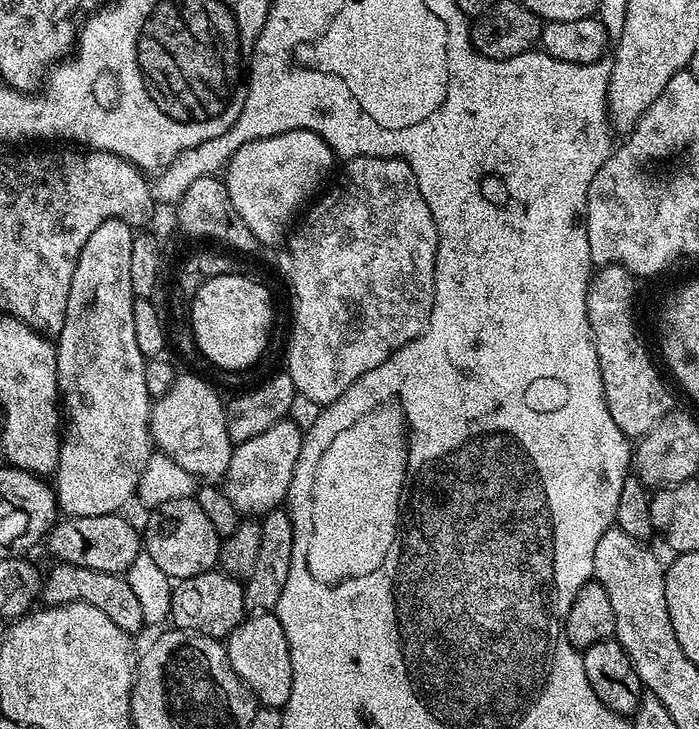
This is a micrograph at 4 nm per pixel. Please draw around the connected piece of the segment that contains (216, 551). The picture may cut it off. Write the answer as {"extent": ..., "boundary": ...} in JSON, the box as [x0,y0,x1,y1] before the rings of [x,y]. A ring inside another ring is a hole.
{"extent":[142,496,221,582],"boundary":[[[191,496],[174,501],[162,502],[162,506],[151,509],[148,529],[142,532],[142,548],[172,582],[194,578],[194,574],[213,571],[220,559],[221,536],[206,518],[206,510],[198,506]]]}

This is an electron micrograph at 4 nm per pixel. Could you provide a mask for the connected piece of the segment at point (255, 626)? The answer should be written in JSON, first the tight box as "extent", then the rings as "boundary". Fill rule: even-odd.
{"extent":[226,612,292,709],"boundary":[[[272,612],[249,615],[226,637],[226,651],[234,674],[251,690],[263,707],[283,709],[292,689],[290,646],[286,642],[286,630]]]}

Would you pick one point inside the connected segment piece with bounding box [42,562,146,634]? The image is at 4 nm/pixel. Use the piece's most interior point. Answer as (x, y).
(65, 583)

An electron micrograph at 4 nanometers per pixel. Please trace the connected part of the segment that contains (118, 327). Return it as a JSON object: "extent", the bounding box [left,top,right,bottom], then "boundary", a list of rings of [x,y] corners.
{"extent":[54,220,154,517],"boundary":[[[107,220],[86,238],[86,246],[82,246],[82,254],[78,254],[78,266],[74,270],[74,279],[70,282],[70,294],[66,298],[66,318],[60,331],[56,346],[56,377],[62,397],[62,412],[66,417],[66,427],[60,441],[60,457],[54,473],[54,491],[59,511],[65,517],[97,516],[98,514],[119,513],[120,508],[129,499],[135,497],[138,478],[142,478],[142,470],[146,470],[146,462],[154,451],[154,441],[150,431],[153,397],[146,390],[146,357],[138,350],[138,342],[134,335],[134,297],[130,286],[130,253],[134,250],[133,225],[127,220]]]}

